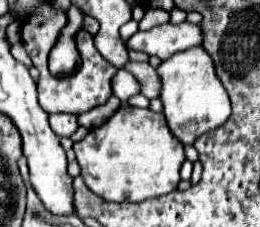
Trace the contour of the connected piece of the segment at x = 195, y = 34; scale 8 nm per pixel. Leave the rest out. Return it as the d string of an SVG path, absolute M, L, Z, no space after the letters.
M187 21L181 25L165 23L149 31L137 31L125 41L127 49L143 51L159 59L169 59L177 51L185 51L195 45L201 45L201 29Z

